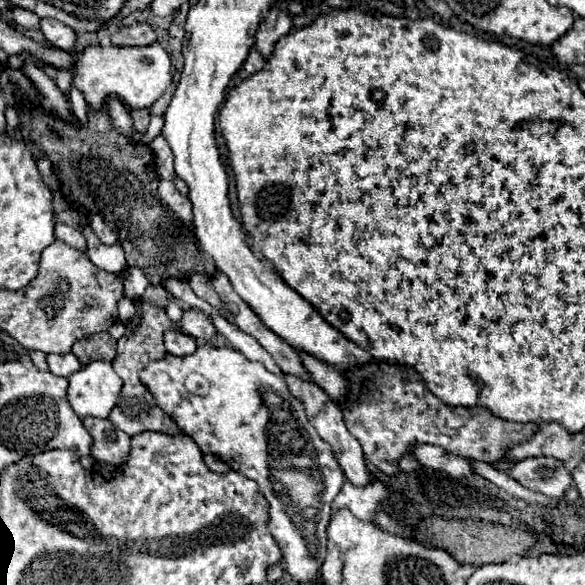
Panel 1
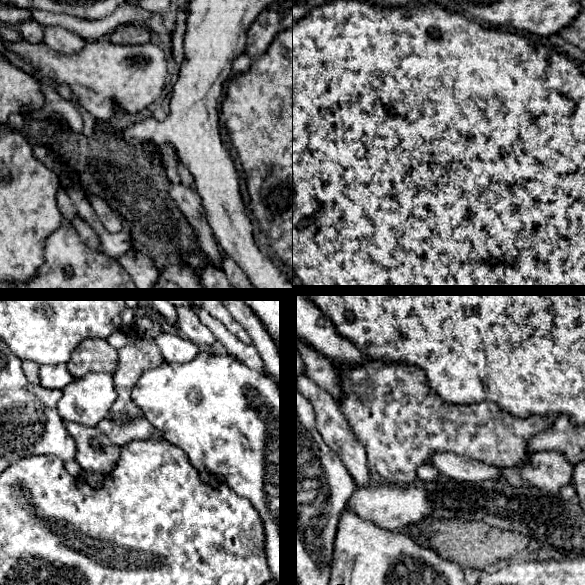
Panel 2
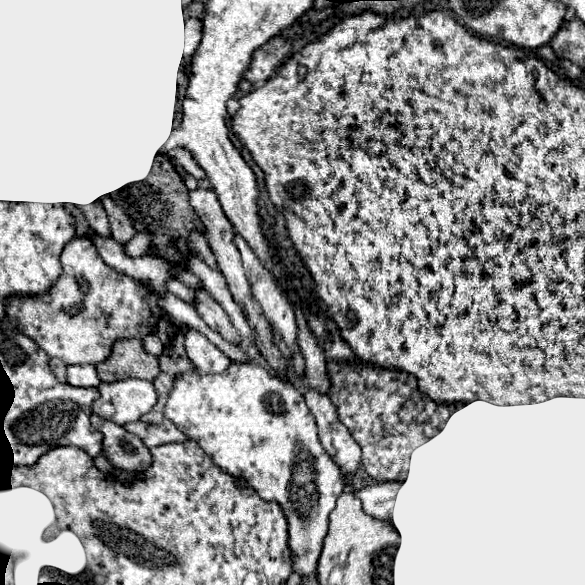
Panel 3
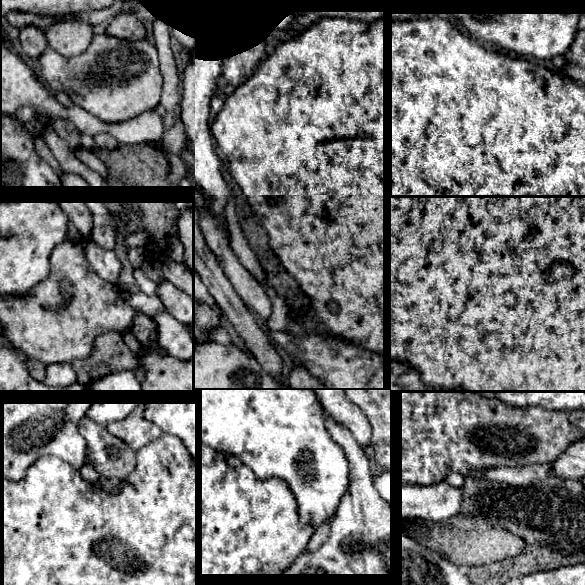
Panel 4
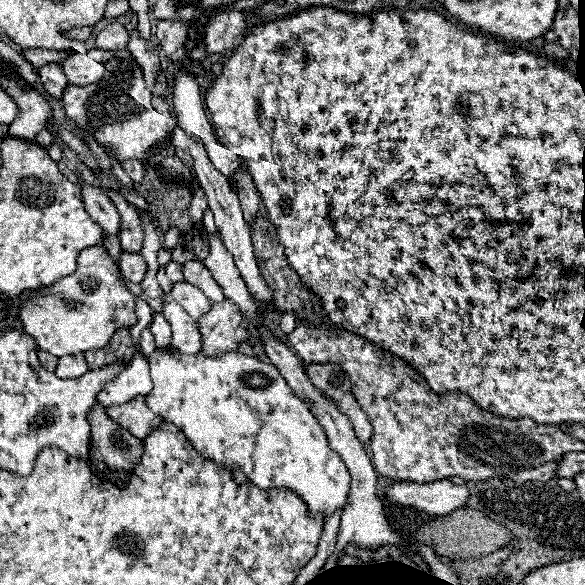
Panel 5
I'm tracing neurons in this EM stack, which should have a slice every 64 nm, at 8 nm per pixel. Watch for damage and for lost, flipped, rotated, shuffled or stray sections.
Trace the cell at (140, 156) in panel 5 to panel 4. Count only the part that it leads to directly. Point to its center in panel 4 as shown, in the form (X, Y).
(115, 80)

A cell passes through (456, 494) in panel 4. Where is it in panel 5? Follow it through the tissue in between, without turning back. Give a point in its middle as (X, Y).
(439, 499)

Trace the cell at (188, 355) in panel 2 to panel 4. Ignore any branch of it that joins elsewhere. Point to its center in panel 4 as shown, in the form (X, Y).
(173, 337)

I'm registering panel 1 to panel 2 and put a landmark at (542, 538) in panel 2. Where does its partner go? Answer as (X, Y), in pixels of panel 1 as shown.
(544, 537)

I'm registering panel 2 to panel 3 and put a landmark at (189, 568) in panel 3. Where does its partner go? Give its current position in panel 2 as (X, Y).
(157, 569)

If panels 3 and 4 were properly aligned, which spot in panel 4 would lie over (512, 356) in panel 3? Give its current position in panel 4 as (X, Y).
(525, 347)

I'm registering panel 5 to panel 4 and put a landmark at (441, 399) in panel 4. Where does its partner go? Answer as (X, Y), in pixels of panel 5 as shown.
(436, 403)

